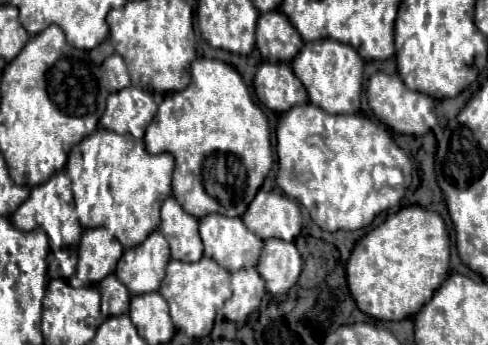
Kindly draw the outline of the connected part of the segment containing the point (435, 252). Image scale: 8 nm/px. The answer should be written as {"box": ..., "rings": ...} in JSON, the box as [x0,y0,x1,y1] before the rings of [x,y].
{"box":[347,206,450,320],"rings":[[[407,206],[389,216],[383,224],[373,228],[355,244],[347,262],[347,284],[361,312],[377,320],[405,320],[415,316],[421,306],[431,300],[433,292],[449,275],[449,261],[450,238],[443,218],[437,212],[421,206]]]}

